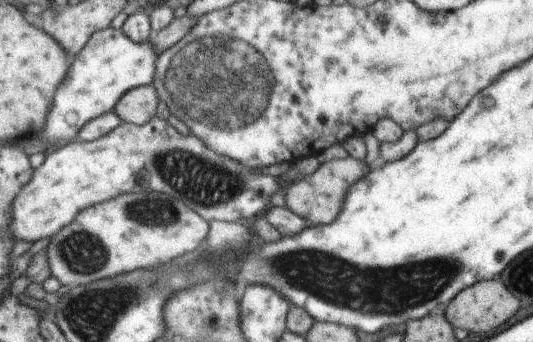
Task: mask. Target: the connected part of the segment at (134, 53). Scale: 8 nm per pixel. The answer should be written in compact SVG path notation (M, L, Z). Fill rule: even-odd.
M111 26L94 32L79 54L72 59L73 64L66 76L66 82L58 88L54 97L54 106L46 120L46 126L40 133L34 133L33 139L41 139L48 149L76 140L90 120L113 111L127 91L151 85L157 59L158 52L149 40L135 42L123 29Z

